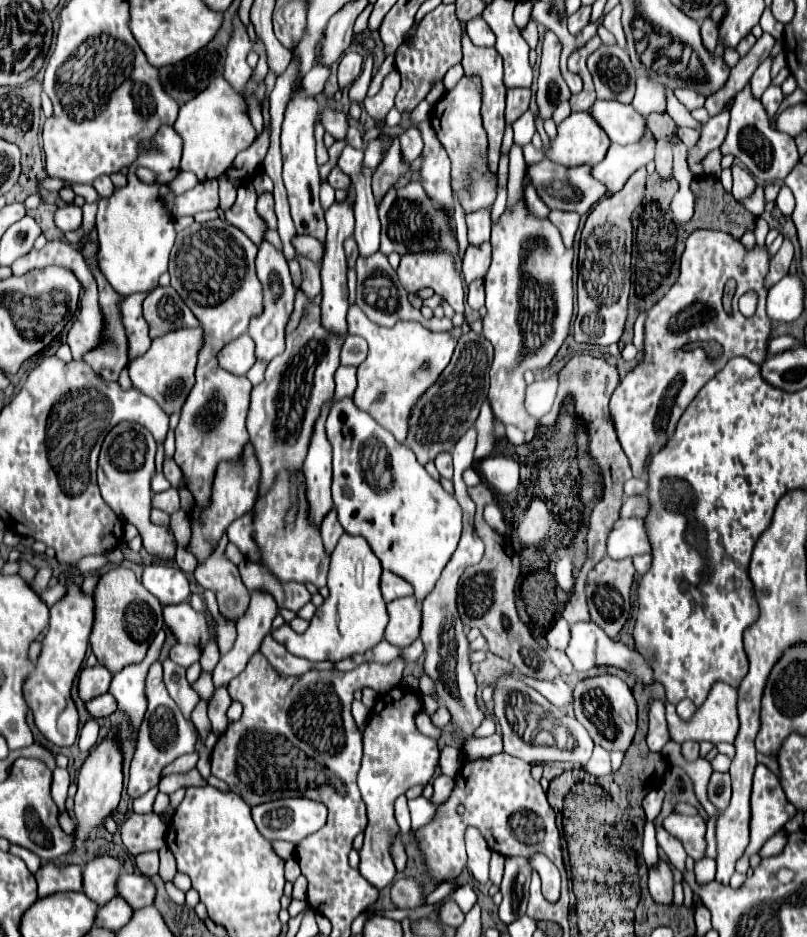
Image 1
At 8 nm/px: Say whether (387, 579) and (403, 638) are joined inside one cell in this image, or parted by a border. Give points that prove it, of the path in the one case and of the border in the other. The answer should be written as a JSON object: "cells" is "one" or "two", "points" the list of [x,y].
{"cells":"two","points":[[388,602],[394,601],[395,599],[400,599],[401,597],[412,596]]}

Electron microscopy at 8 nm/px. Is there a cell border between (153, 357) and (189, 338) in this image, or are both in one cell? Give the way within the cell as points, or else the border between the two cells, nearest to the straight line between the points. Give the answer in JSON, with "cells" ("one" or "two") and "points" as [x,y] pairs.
{"cells":"one","points":[[173,354]]}

